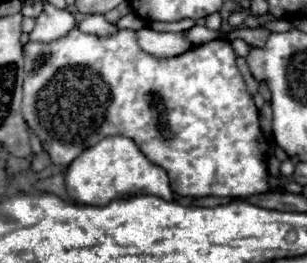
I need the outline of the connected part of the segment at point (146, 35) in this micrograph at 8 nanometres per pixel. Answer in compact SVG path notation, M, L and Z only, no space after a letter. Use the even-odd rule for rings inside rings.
M143 27L137 31L137 41L143 51L153 57L175 57L185 53L191 43L187 39L187 31L181 33L157 33L151 27Z

